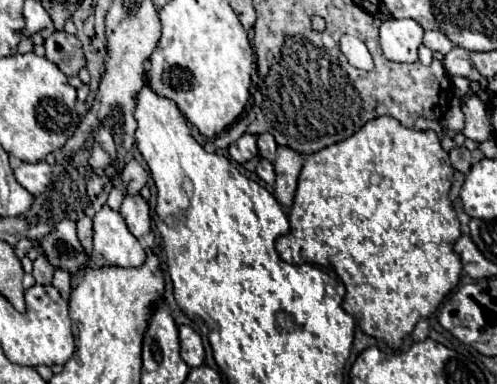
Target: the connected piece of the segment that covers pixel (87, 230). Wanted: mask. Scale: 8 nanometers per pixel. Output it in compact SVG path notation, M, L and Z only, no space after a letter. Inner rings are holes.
M82 217L76 221L76 229L78 229L78 241L82 243L82 249L86 251L86 257L92 255L92 219L90 217Z

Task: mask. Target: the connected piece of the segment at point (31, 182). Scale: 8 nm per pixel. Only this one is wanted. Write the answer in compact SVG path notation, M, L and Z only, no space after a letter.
M40 161L40 163L20 163L20 167L14 171L16 181L30 191L32 195L40 195L48 185L50 185L50 165Z

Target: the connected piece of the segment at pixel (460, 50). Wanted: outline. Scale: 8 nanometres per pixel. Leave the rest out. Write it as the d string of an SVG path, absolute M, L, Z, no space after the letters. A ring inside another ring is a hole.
M456 45L448 55L444 55L444 69L450 75L470 77L474 73L474 67L470 63L470 51L466 51L464 47Z

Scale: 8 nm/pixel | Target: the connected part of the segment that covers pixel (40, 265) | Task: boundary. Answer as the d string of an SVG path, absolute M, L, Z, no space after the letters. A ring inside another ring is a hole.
M40 253L34 261L34 271L32 271L36 283L48 285L52 281L52 271L54 271L54 267L50 267L50 263L46 263L46 255Z

